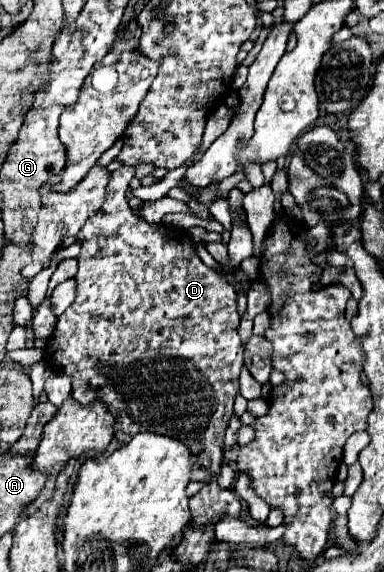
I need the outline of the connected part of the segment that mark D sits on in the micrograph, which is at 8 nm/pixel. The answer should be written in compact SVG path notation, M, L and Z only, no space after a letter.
M121 166L113 172L113 180L109 182L109 192L105 198L105 204L101 206L101 212L97 216L91 216L85 222L85 228L79 232L81 242L81 254L79 254L79 270L75 274L77 280L77 298L75 302L59 316L55 332L49 338L49 344L45 348L45 362L55 372L65 372L73 378L73 396L81 404L91 404L97 396L109 406L111 414L115 416L115 438L121 444L127 444L135 434L139 432L155 432L165 436L177 436L179 440L185 440L193 452L201 454L201 466L209 468L211 474L219 474L219 466L223 462L221 446L223 446L223 434L227 428L227 422L233 414L233 400L239 392L239 372L243 366L243 352L241 352L241 338L237 334L239 328L239 314L237 314L237 296L233 286L215 270L207 268L201 258L197 256L195 244L191 242L189 232L181 228L167 228L163 224L151 224L143 220L141 216L133 214L129 208L127 191L129 183L135 176L135 166Z

